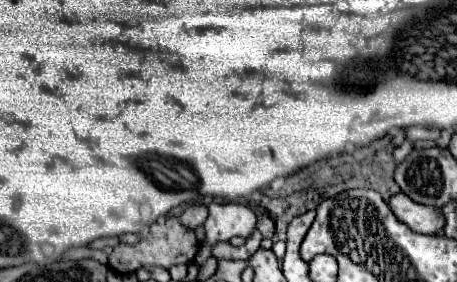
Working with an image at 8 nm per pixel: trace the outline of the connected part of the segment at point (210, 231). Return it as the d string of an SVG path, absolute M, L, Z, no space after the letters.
M211 203L209 217L205 221L207 245L203 245L195 257L197 265L211 257L211 245L229 241L235 235L249 237L255 229L255 213L247 205L239 203Z

